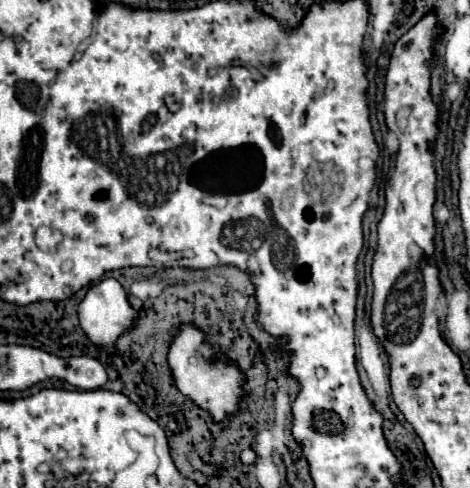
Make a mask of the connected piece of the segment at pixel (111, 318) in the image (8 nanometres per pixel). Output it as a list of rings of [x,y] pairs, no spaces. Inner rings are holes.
[[[104,279],[98,285],[94,285],[86,293],[82,303],[78,305],[76,313],[78,313],[78,319],[80,319],[80,327],[84,329],[88,339],[96,345],[114,343],[120,337],[120,333],[124,333],[124,329],[128,329],[128,325],[132,325],[132,321],[136,321],[136,311],[128,303],[126,293],[116,279]]]

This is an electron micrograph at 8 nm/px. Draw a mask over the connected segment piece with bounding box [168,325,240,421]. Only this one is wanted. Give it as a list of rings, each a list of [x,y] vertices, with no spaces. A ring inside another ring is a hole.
[[[182,325],[170,345],[168,363],[180,391],[188,393],[196,405],[208,405],[212,417],[220,421],[220,417],[224,417],[224,413],[232,413],[232,409],[236,409],[236,401],[240,401],[240,377],[236,377],[236,369],[228,369],[226,365],[208,365],[208,357],[200,353],[202,347],[206,347],[206,335],[194,325]]]

